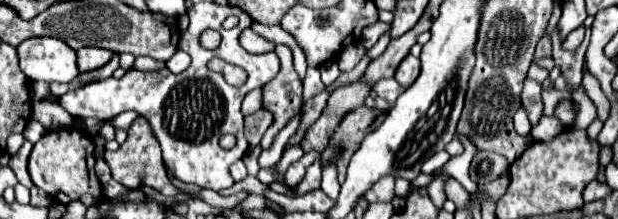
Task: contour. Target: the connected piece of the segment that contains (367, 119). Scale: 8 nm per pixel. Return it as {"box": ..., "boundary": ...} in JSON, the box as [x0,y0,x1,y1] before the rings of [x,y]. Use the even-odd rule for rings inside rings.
{"box":[321,105,381,183],"boundary":[[[365,105],[361,107],[355,107],[351,111],[347,111],[343,115],[343,119],[339,121],[339,125],[335,127],[331,139],[329,139],[329,151],[325,151],[321,155],[321,161],[323,165],[329,163],[331,155],[333,155],[333,149],[335,145],[341,145],[343,151],[339,153],[339,159],[337,159],[337,169],[339,169],[339,183],[343,183],[345,179],[345,171],[347,171],[347,165],[353,157],[353,153],[359,149],[361,141],[371,133],[375,131],[375,127],[381,123],[381,111],[375,111],[375,109],[369,109]]]}

